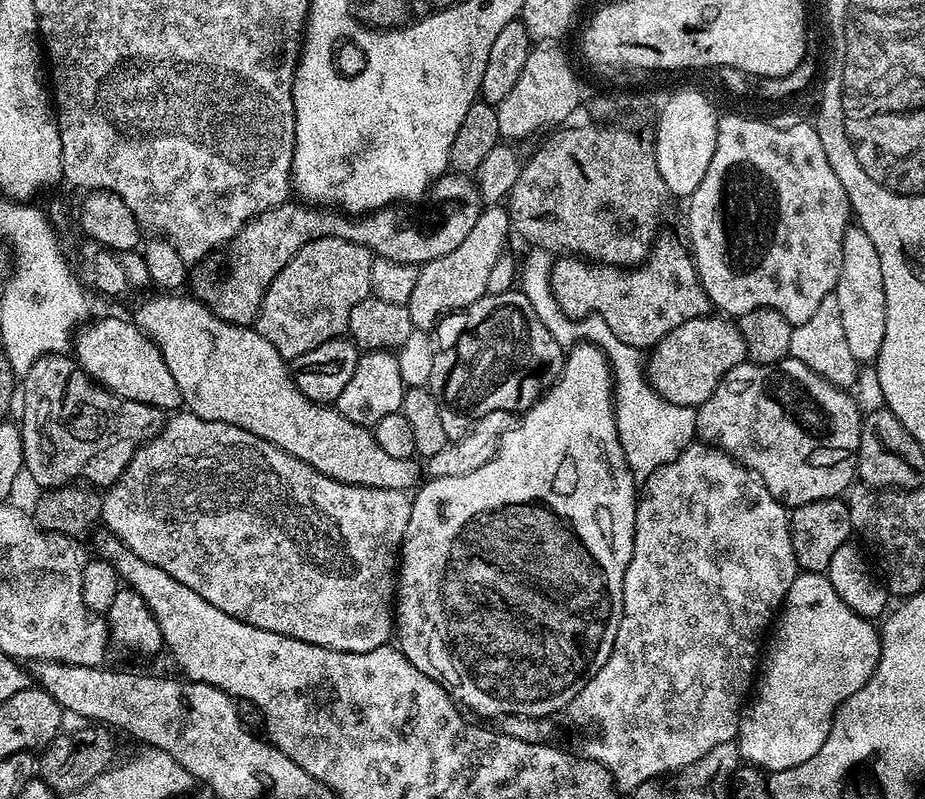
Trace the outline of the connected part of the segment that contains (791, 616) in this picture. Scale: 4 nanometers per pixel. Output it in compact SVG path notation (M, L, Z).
M800 572L794 578L762 656L764 677L755 685L756 701L743 709L740 718L741 761L771 774L798 766L822 750L836 709L876 673L880 634L872 624L838 598L827 575Z

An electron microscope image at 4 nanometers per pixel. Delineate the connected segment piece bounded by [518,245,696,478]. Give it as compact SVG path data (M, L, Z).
M531 245L527 250L518 272L520 290L530 299L534 312L538 314L538 318L541 318L543 325L561 348L568 350L583 342L595 344L597 348L602 349L612 370L616 429L624 457L633 476L646 478L651 472L658 470L658 466L666 466L666 462L676 458L684 448L693 443L696 436L696 409L666 402L666 398L662 398L653 390L648 384L646 364L642 359L641 349L626 346L622 338L614 338L614 330L610 330L604 318L593 314L580 320L570 319L553 296L551 281L553 253L547 248L536 245Z

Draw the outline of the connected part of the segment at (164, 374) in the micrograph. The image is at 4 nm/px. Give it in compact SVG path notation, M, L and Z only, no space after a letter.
M100 320L89 328L81 327L80 337L76 340L75 359L96 383L104 385L109 392L115 392L127 400L150 404L157 410L172 407L175 409L178 395L174 377L167 369L162 353L135 323L127 322Z

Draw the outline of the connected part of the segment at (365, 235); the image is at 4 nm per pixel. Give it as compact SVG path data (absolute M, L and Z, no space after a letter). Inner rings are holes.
M445 174L440 177L438 181L438 188L441 188L444 192L456 192L456 204L444 204L441 208L432 208L429 212L420 212L416 217L411 220L406 213L403 212L403 207L400 206L389 206L387 208L377 208L374 212L369 212L367 214L345 214L343 211L337 210L332 206L317 206L315 204L309 204L307 202L285 202L274 206L270 210L266 210L261 216L256 217L255 220L249 220L248 223L242 226L242 230L237 233L236 236L233 236L230 241L230 247L232 249L228 252L228 269L224 272L224 277L221 278L220 284L216 284L208 292L208 298L206 297L206 304L208 308L211 309L213 315L217 316L218 319L225 320L226 323L235 324L235 325L245 325L252 326L255 325L256 315L260 313L260 307L262 306L262 298L266 294L266 290L270 286L270 282L274 282L274 278L282 271L286 265L291 262L294 258L294 254L298 250L302 250L302 246L306 246L310 242L315 240L321 240L327 236L333 236L334 238L342 238L343 240L349 240L354 242L358 246L366 246L371 250L381 260L393 260L394 262L402 262L403 264L415 264L417 266L423 266L429 264L434 258L442 258L442 254L450 254L450 250L455 250L457 246L460 245L466 239L466 234L470 234L470 230L474 230L474 222L478 222L482 211L482 201L480 198L480 193L476 186L475 179L469 178L464 174Z

